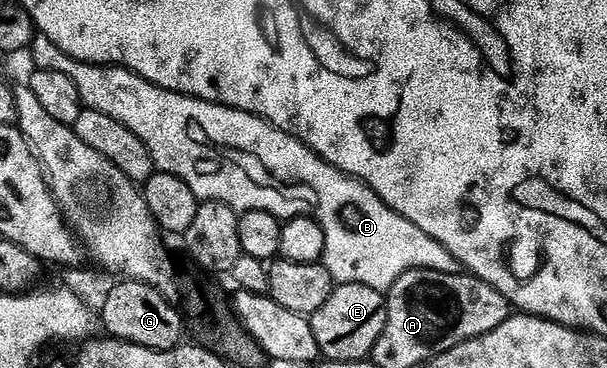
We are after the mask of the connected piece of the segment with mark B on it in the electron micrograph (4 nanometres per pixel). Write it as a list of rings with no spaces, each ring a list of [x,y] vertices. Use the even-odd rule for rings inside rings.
[[[41,33],[34,36],[33,51],[33,66],[37,70],[64,73],[64,77],[70,78],[72,85],[76,85],[83,108],[108,113],[108,117],[132,129],[132,133],[136,133],[136,137],[144,141],[148,153],[154,158],[155,168],[180,177],[184,185],[188,185],[188,189],[196,193],[199,201],[223,203],[239,213],[272,213],[283,221],[299,217],[315,219],[324,229],[324,253],[321,262],[334,278],[335,284],[368,285],[368,289],[386,293],[396,280],[409,271],[459,274],[458,259],[452,257],[432,237],[428,237],[428,233],[416,229],[412,221],[397,215],[373,189],[357,179],[343,175],[331,163],[325,163],[310,147],[278,127],[273,127],[265,119],[258,119],[231,107],[222,107],[219,103],[193,99],[190,95],[179,95],[177,91],[157,87],[155,83],[141,79],[125,67],[81,63],[79,59],[71,59],[64,54],[49,37]]]

